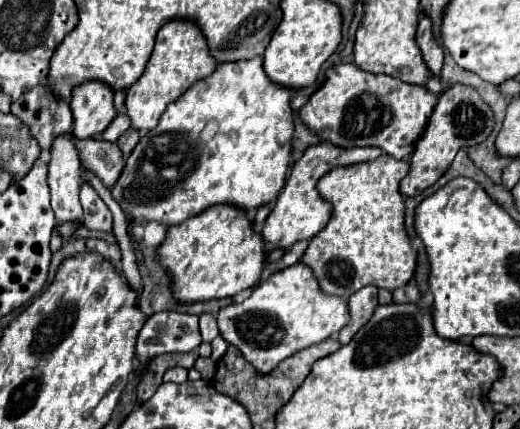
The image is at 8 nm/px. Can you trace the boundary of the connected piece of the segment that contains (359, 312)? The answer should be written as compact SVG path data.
M368 285L360 291L356 291L350 299L348 299L348 307L350 307L350 321L348 325L338 333L338 341L342 345L350 343L350 339L370 321L374 309L378 307L378 287Z

